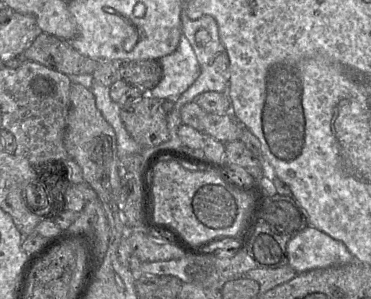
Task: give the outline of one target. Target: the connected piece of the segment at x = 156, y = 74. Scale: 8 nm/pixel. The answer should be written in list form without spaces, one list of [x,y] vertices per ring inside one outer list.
[[[131,60],[120,63],[120,77],[129,85],[152,89],[162,78],[158,60]]]

